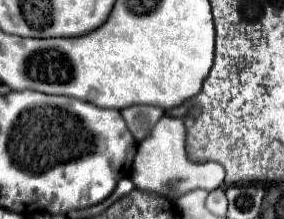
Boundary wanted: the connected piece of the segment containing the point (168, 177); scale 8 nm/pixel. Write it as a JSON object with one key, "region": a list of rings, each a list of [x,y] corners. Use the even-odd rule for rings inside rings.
{"region":[[[162,117],[154,129],[150,131],[150,135],[138,143],[138,153],[132,165],[132,181],[136,185],[136,189],[144,191],[144,193],[152,193],[158,197],[164,197],[168,201],[176,201],[178,197],[182,197],[184,193],[192,191],[192,189],[218,189],[224,183],[224,167],[220,163],[194,163],[188,159],[186,155],[186,127],[182,119],[170,119],[170,117]]]}

